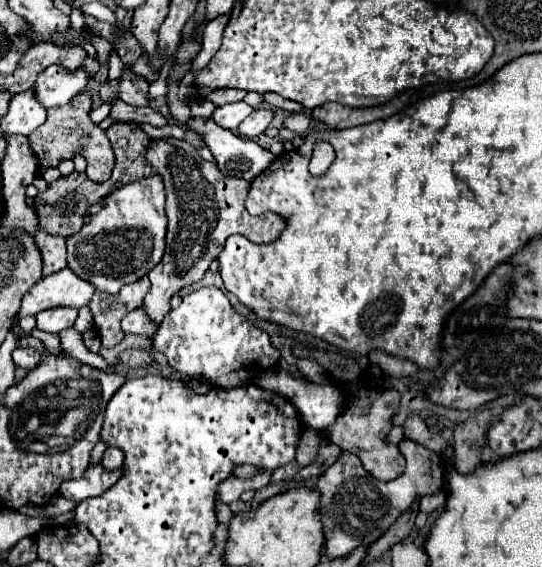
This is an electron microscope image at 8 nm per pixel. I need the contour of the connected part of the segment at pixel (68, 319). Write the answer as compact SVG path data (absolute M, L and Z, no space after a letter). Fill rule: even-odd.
M57 307L36 314L36 328L42 332L58 334L64 328L70 328L78 316L78 309L72 307Z

